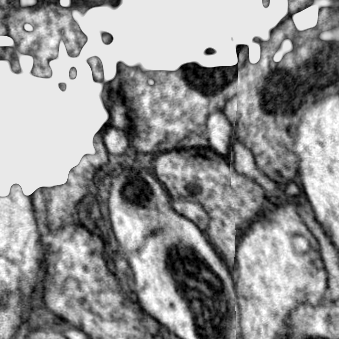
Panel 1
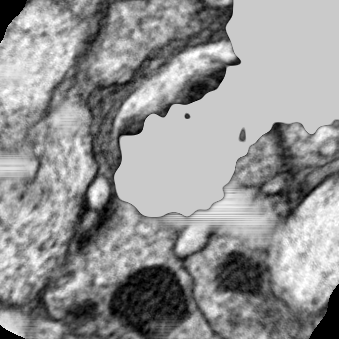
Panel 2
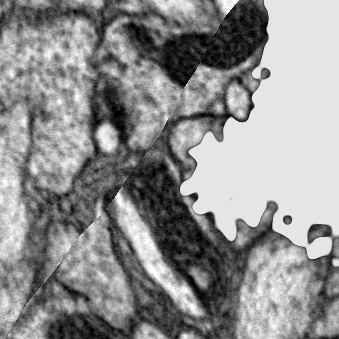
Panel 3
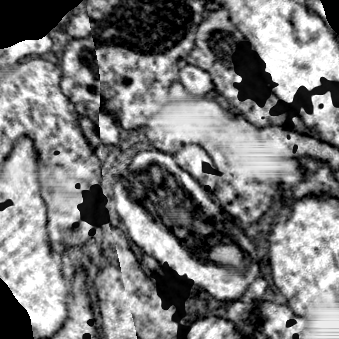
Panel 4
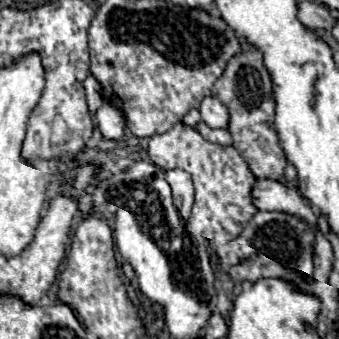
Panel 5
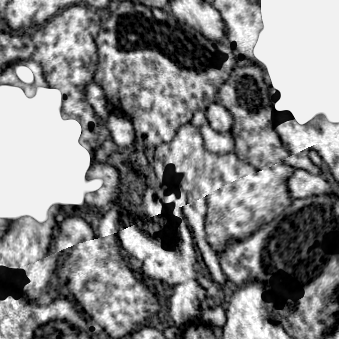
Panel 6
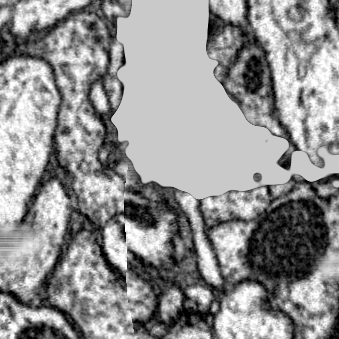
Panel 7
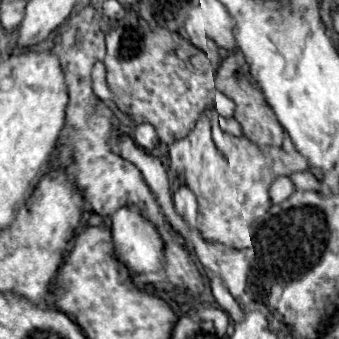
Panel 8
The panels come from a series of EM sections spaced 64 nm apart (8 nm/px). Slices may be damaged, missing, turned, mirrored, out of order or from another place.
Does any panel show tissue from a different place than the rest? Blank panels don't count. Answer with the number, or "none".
none

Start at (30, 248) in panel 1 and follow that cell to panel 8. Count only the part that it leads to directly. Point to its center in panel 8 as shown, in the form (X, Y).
(23, 116)

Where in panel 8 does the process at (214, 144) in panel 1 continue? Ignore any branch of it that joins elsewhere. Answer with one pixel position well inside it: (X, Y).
(223, 106)

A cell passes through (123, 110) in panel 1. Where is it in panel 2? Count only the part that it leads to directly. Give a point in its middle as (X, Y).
(89, 220)

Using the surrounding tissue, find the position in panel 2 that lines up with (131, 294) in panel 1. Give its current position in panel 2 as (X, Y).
(172, 52)

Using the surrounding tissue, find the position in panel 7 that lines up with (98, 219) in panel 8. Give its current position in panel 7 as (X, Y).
(91, 225)

